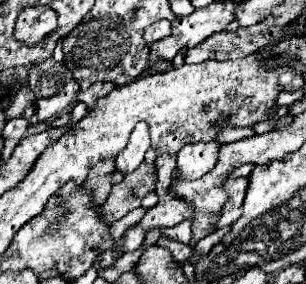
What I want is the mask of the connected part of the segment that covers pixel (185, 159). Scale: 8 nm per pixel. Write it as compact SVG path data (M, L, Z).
M217 141L185 145L177 153L177 167L179 167L179 171L183 171L183 177L197 179L203 173L207 173L211 167L215 167L219 147L221 145Z

